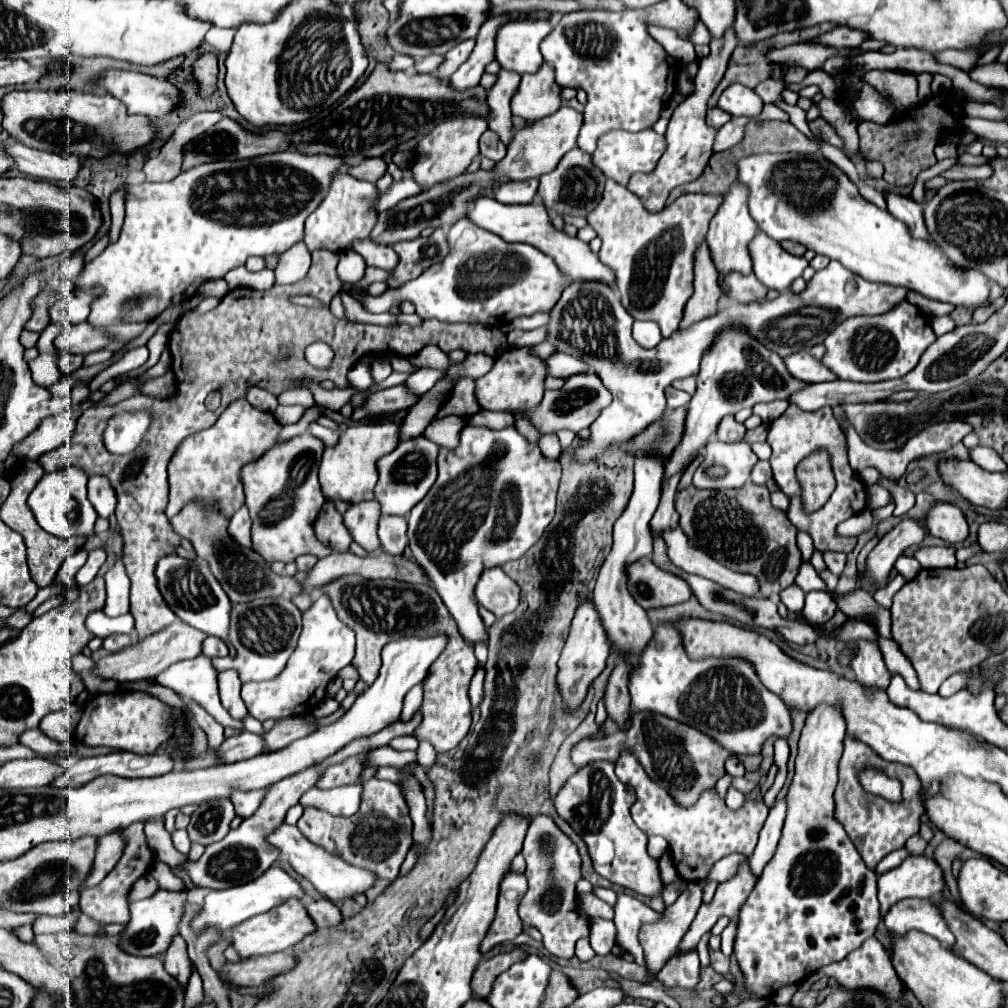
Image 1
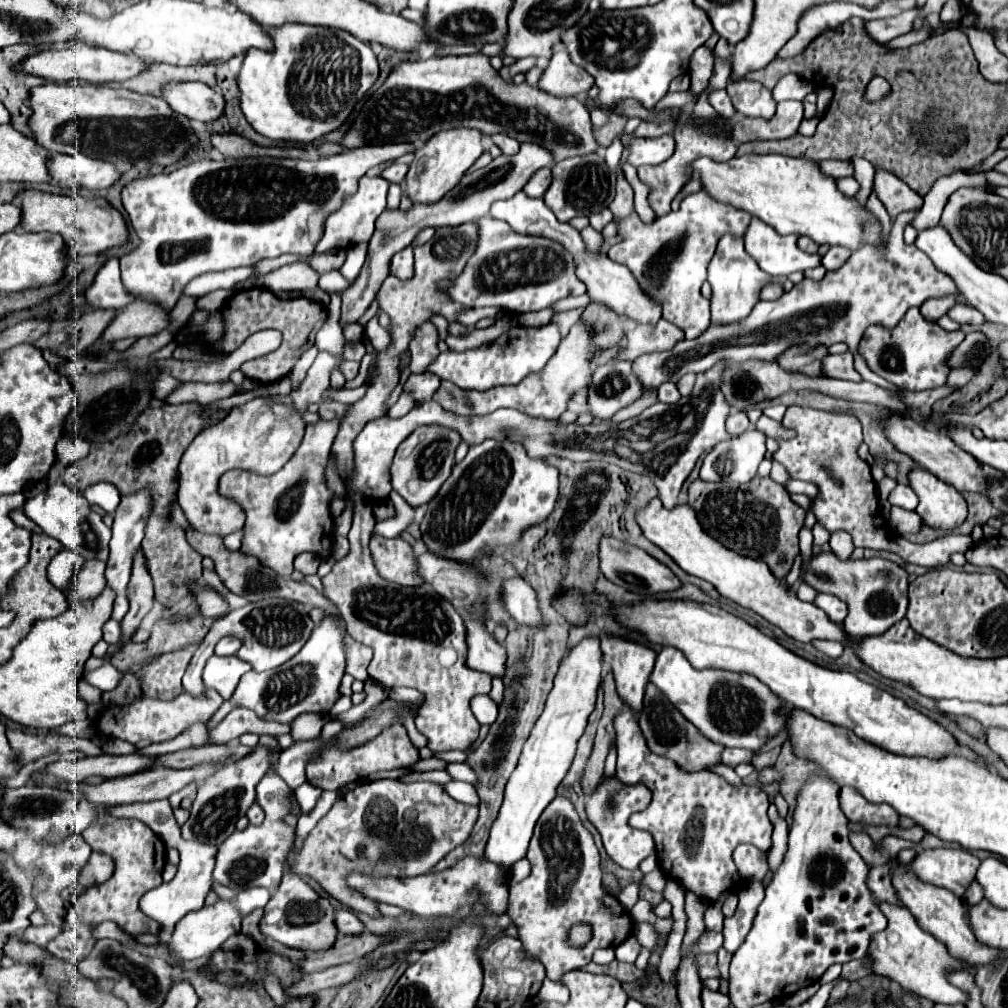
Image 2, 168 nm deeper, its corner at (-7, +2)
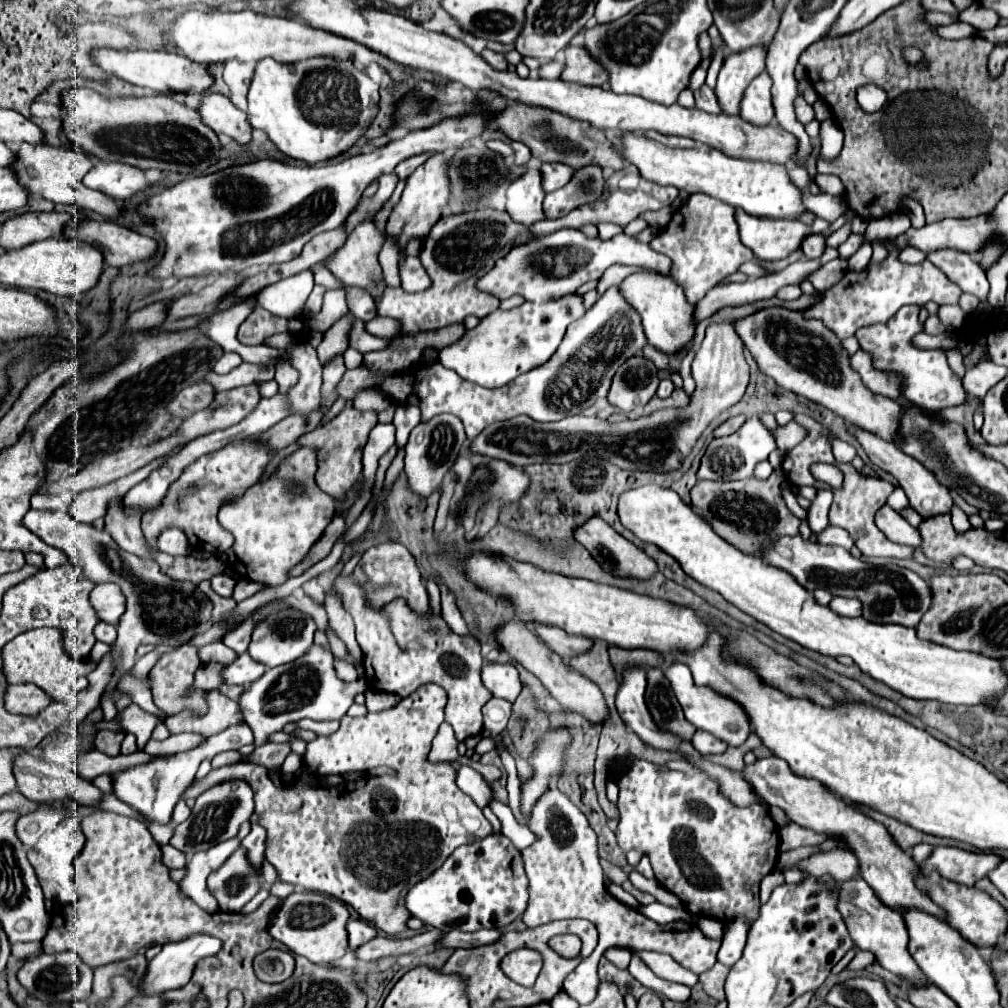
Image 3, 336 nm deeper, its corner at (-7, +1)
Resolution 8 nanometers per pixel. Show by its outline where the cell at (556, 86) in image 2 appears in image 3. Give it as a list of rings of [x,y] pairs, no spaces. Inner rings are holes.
[[[567,46],[561,80],[577,82],[583,86],[601,86],[609,80],[609,72],[603,68],[603,64],[591,58],[585,46]]]

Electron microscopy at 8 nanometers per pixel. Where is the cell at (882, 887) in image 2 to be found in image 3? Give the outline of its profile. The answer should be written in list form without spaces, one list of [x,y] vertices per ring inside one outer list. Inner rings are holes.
[[[827,850],[827,852],[815,852],[809,858],[799,860],[793,866],[785,866],[781,868],[781,872],[789,870],[789,868],[797,868],[807,876],[813,878],[821,878],[821,876],[831,876],[835,880],[849,880],[853,876],[859,876],[859,864],[855,860],[855,856],[849,850]]]

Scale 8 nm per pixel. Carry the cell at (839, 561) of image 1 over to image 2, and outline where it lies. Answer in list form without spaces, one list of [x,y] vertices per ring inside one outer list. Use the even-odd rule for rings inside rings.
[[[837,531],[837,533],[831,533],[831,539],[829,539],[829,545],[833,549],[833,553],[839,557],[839,559],[849,559],[851,553],[853,553],[853,541],[851,541],[851,535],[847,535],[845,531]]]

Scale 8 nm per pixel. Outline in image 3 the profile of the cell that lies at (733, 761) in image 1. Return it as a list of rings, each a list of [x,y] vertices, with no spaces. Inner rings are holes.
[[[697,730],[693,734],[691,742],[703,754],[721,754],[721,752],[727,750],[727,744],[723,744],[721,740],[717,740],[715,736],[711,736],[709,732],[703,732],[703,730]]]

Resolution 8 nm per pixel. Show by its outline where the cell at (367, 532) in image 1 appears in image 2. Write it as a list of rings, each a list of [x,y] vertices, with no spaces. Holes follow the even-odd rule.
[[[371,535],[371,555],[379,575],[399,585],[421,585],[415,575],[415,553],[409,543],[401,539],[385,539],[383,535]]]

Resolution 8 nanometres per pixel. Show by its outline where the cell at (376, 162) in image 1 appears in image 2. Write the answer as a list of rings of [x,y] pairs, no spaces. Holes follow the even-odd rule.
[[[393,163],[393,165],[389,165],[389,167],[383,169],[381,177],[387,179],[387,181],[391,181],[391,183],[401,183],[405,179],[407,169],[409,169],[409,165],[405,165],[405,163]]]

